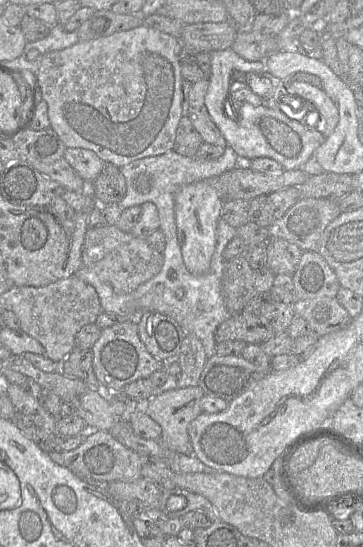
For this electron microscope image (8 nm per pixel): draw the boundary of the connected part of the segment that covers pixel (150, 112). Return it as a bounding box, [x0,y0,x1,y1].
[36,24,183,168]

